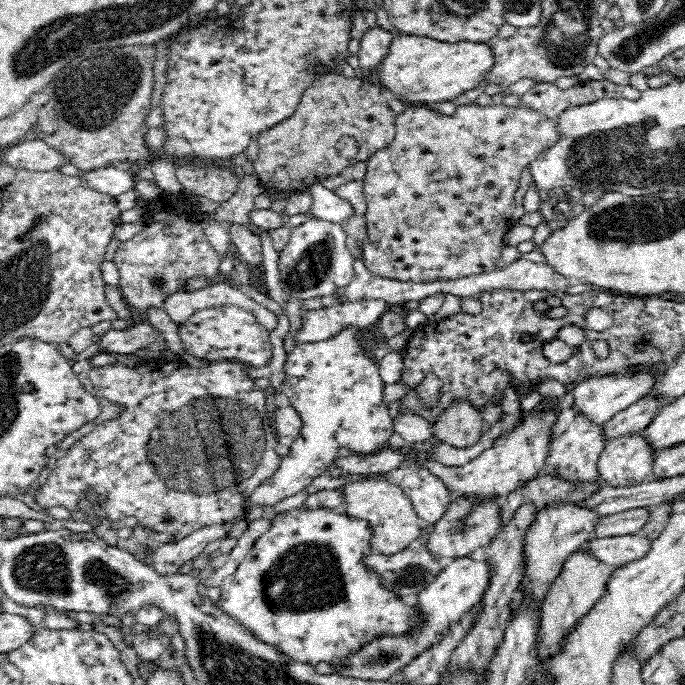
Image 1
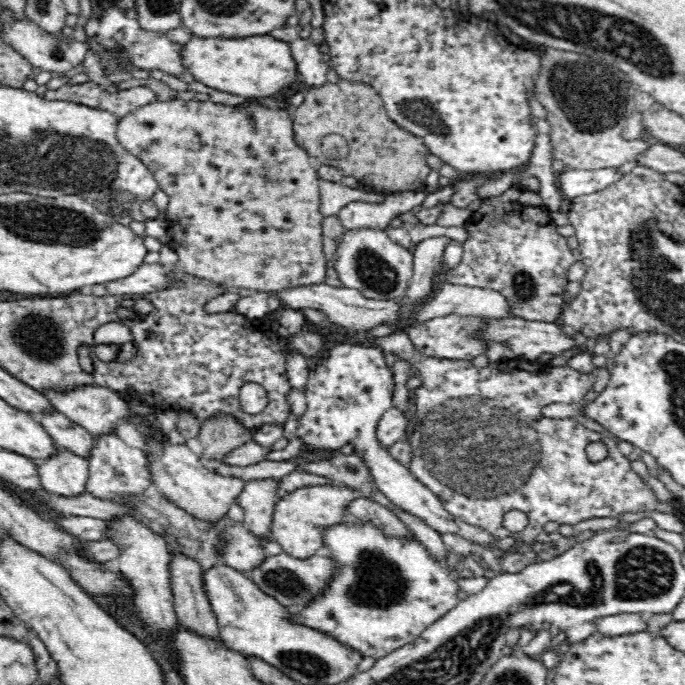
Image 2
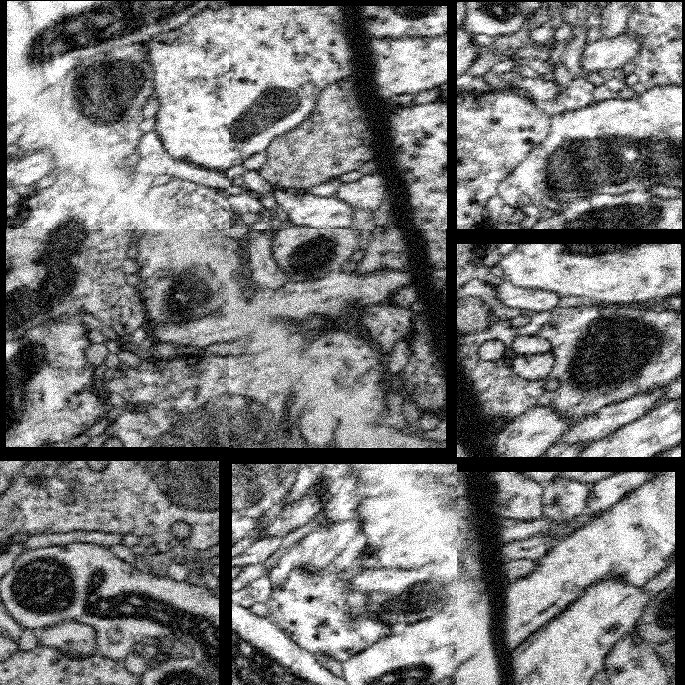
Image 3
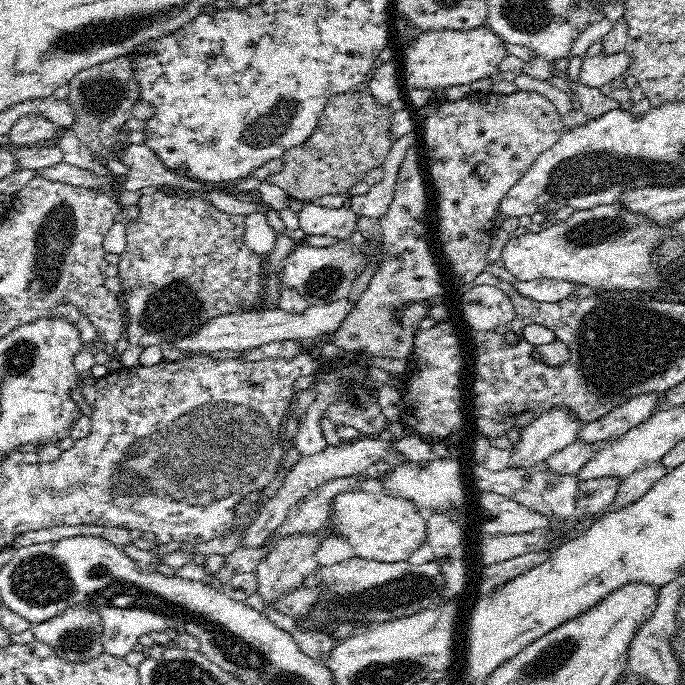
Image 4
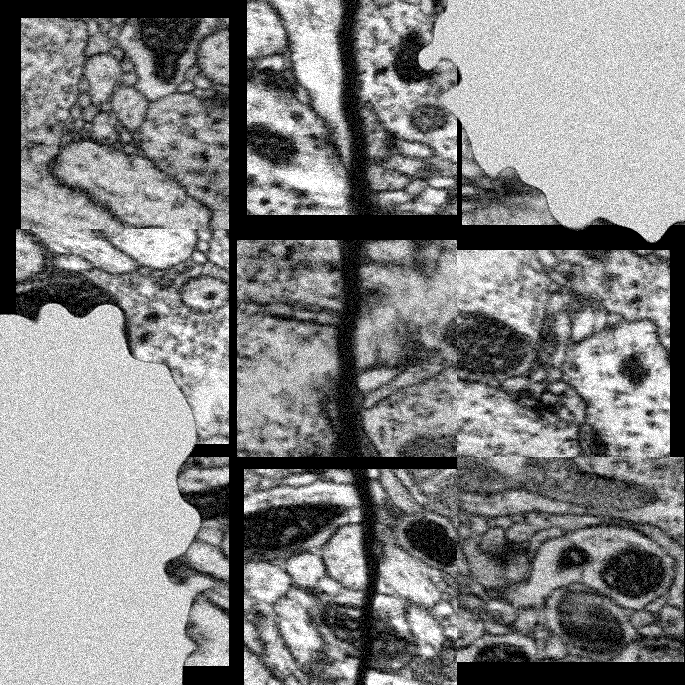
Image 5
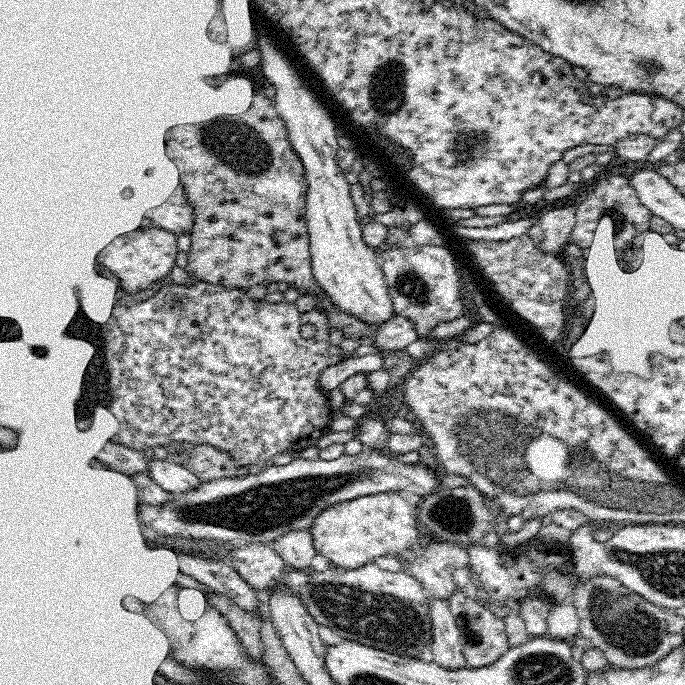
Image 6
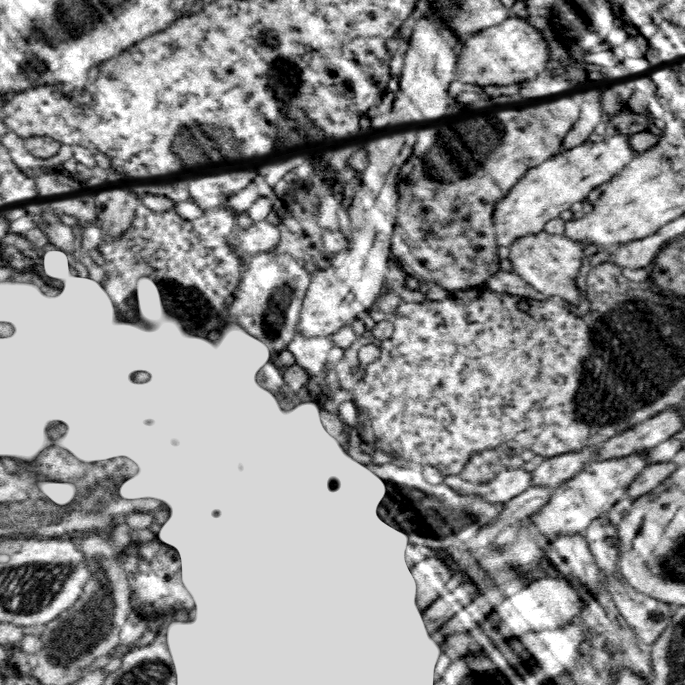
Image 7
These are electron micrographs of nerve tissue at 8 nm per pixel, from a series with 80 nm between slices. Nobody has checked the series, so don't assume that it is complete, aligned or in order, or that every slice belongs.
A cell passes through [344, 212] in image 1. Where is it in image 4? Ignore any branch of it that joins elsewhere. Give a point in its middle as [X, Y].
[316, 221]

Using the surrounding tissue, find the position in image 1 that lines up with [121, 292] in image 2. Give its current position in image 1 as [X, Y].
[563, 292]

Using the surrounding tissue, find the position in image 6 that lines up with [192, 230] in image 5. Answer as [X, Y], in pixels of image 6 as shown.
[167, 237]

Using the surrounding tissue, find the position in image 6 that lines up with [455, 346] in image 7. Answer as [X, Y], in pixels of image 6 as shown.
[234, 348]

